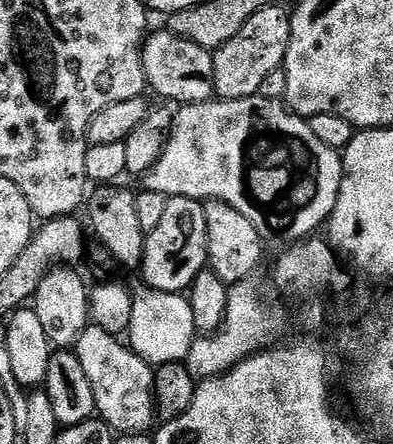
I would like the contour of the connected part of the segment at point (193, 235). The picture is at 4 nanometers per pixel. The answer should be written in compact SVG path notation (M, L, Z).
M169 197L165 207L165 216L157 227L146 234L143 243L143 263L141 274L147 282L146 288L170 293L183 293L190 290L201 270L208 268L207 260L207 219L203 210L204 202L194 201L192 197Z

